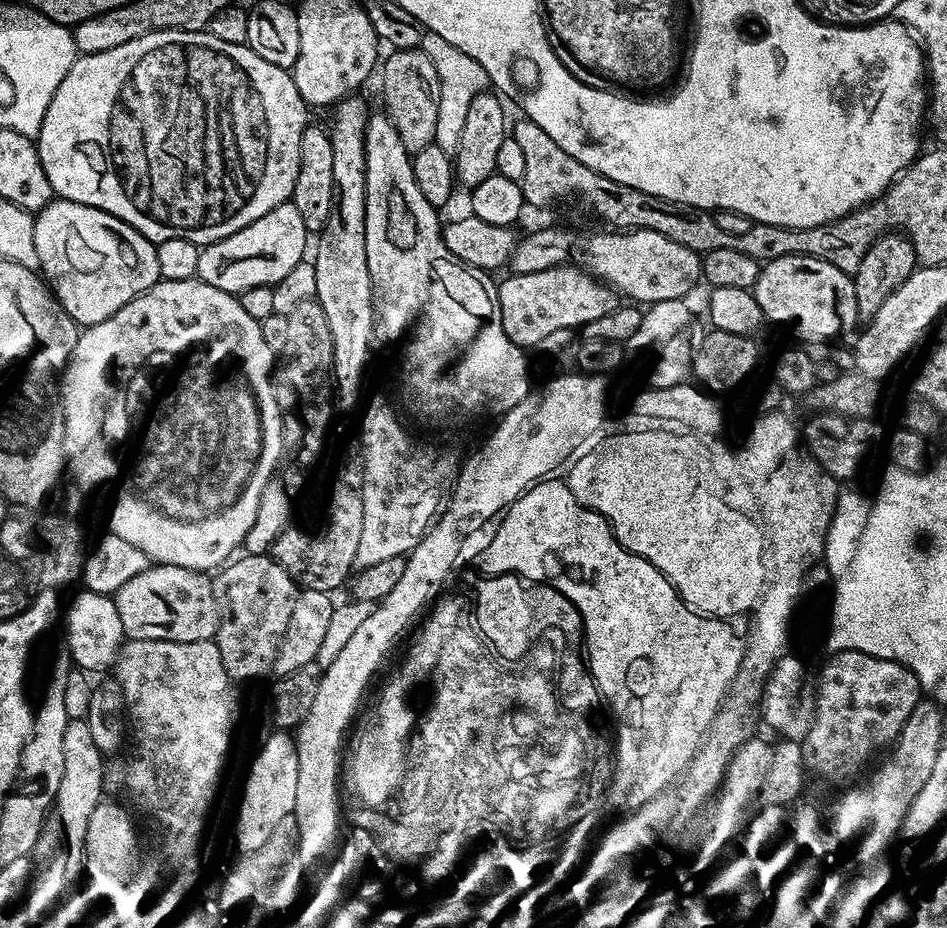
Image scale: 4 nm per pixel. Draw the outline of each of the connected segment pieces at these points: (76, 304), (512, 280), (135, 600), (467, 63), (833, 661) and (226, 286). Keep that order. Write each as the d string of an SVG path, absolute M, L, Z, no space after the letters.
M54 198L43 210L35 213L32 225L34 250L38 250L40 263L39 271L66 310L66 314L70 314L70 318L75 320L77 325L97 324L110 318L135 296L150 290L160 280L156 245L126 222L114 218L109 212L82 206L78 202Z
M560 264L550 270L538 270L538 274L508 274L508 277L498 284L500 294L500 313L502 314L502 326L506 334L515 344L519 344L525 350L535 349L542 338L546 338L554 330L566 330L567 328L579 330L586 322L594 322L594 318L602 318L602 314L610 314L618 306L617 293L613 292L607 284L601 284L588 272L580 268L573 268L571 264Z
M153 563L142 574L134 574L114 594L122 630L128 640L202 642L220 629L220 611L214 598L213 577L182 566Z
M425 31L420 40L419 49L426 54L426 58L430 58L430 66L434 66L434 74L438 74L440 94L436 97L438 126L434 143L442 146L442 150L452 154L455 153L458 146L462 125L466 123L466 110L470 110L470 102L474 102L476 95L489 87L490 81L486 70L482 70L482 66L478 66L478 62L474 62L470 54L462 54L462 50L450 46L446 38L438 38L438 34Z
M858 650L833 652L815 677L816 713L804 740L799 741L805 769L832 784L840 784L856 776L864 763L879 748L887 749L895 744L900 731L913 719L912 711L920 704L922 689L918 678L904 664L886 658L874 658L874 654L862 654Z
M291 202L274 206L270 214L262 214L250 226L201 247L196 276L223 292L239 294L254 286L272 288L280 284L300 264L308 248L310 233L302 226L298 210Z

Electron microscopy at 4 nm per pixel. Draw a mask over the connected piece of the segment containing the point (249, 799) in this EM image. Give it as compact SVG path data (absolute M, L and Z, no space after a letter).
M288 730L269 731L257 748L260 749L248 768L244 793L241 796L239 793L238 811L235 813L236 844L244 854L259 850L265 845L282 818L295 813L298 798L298 746L295 735Z

